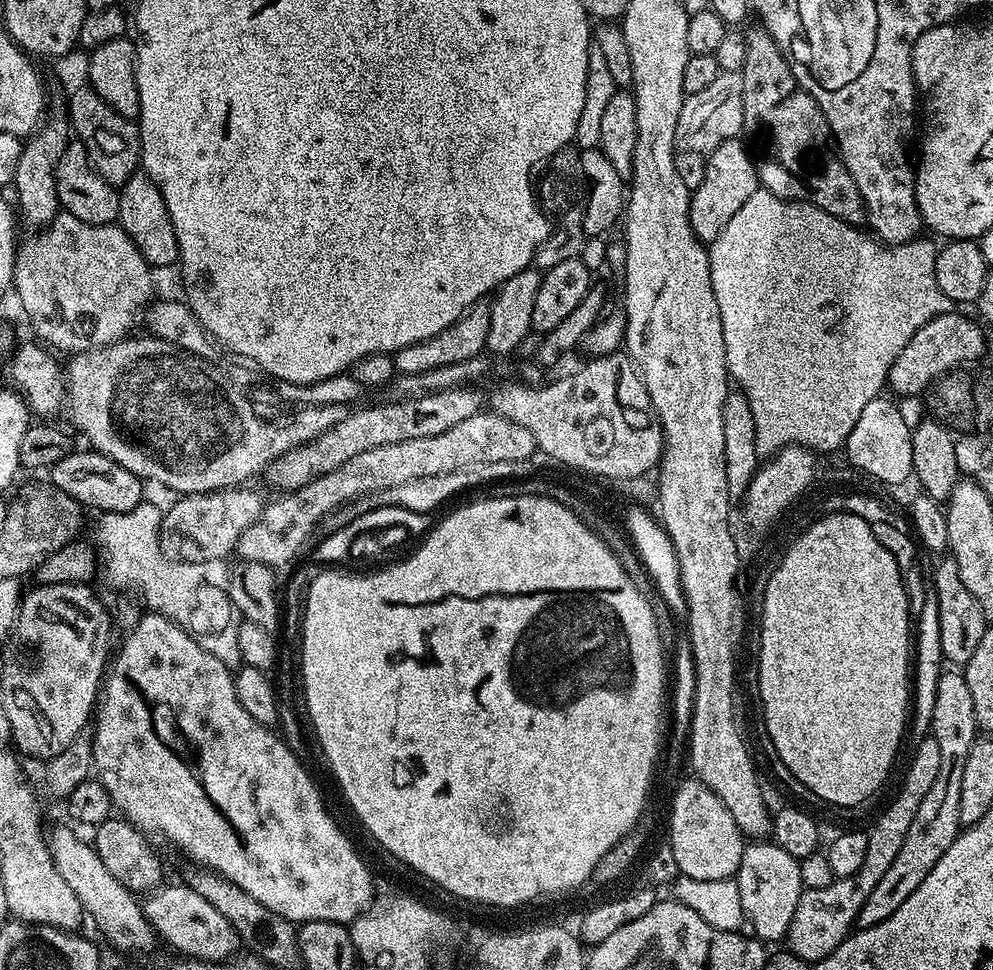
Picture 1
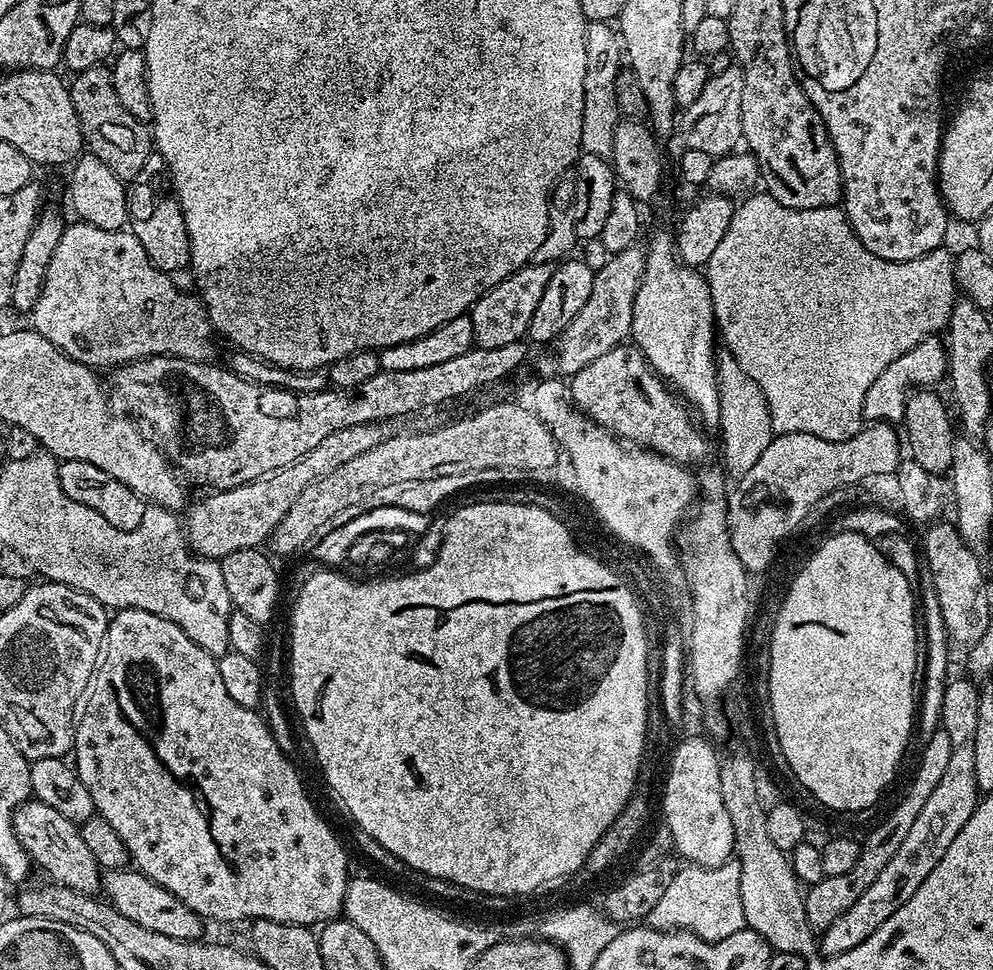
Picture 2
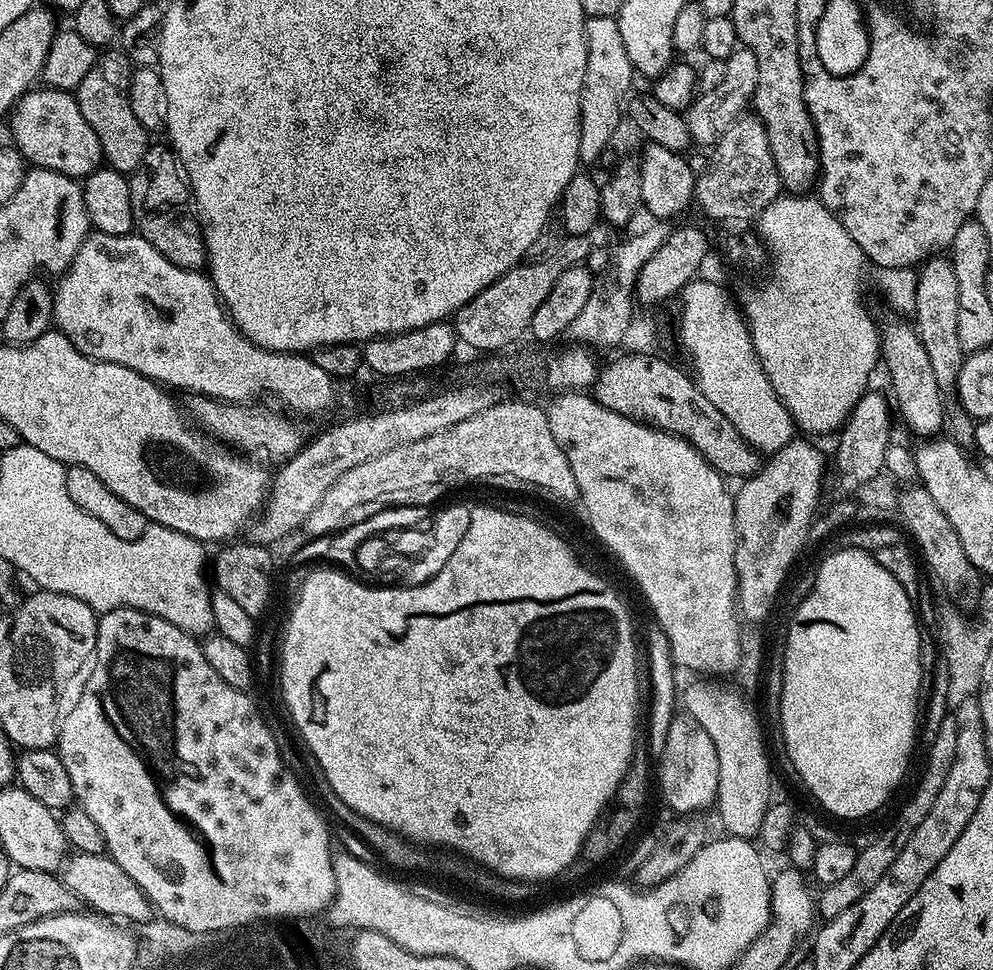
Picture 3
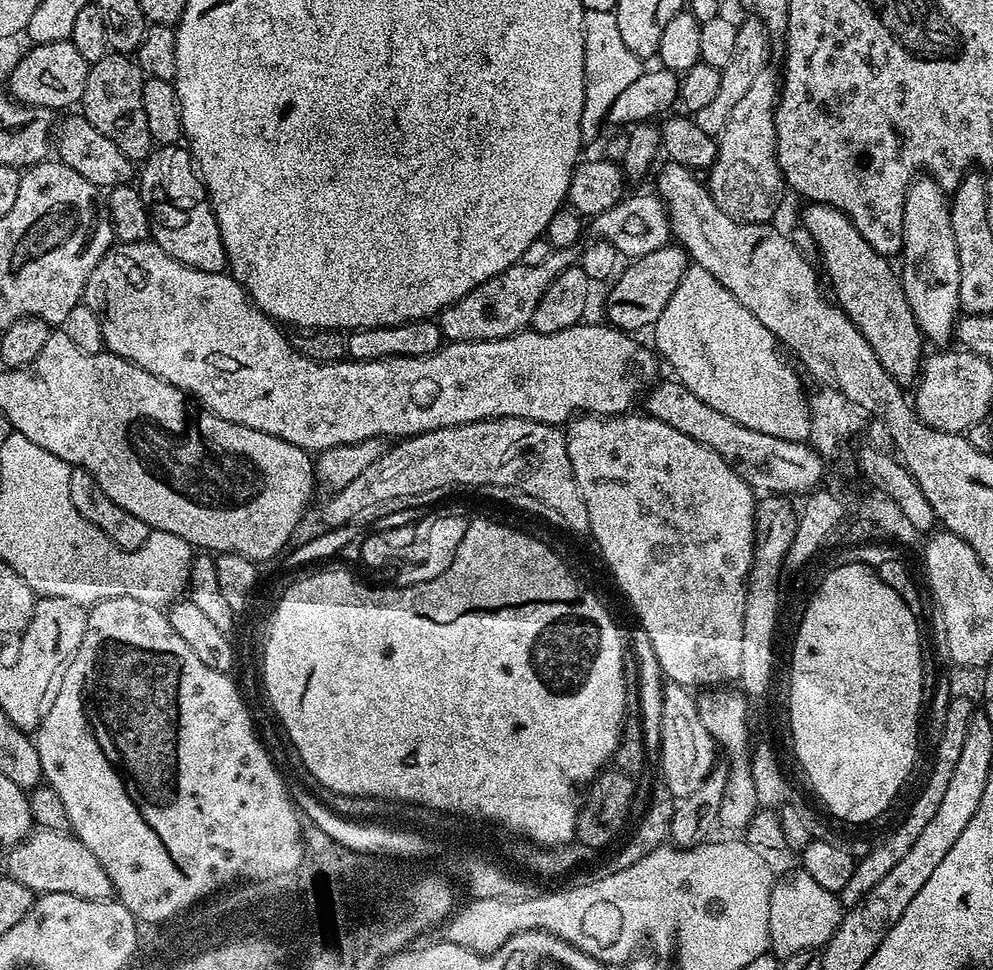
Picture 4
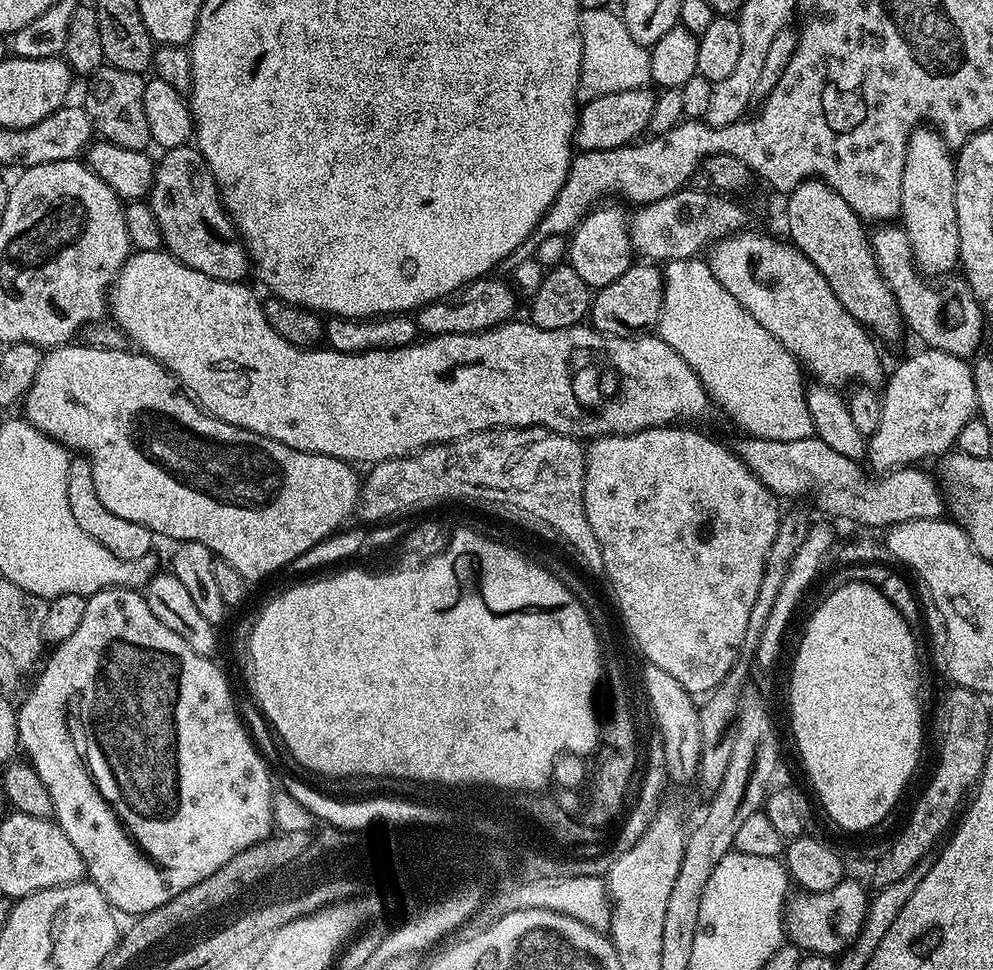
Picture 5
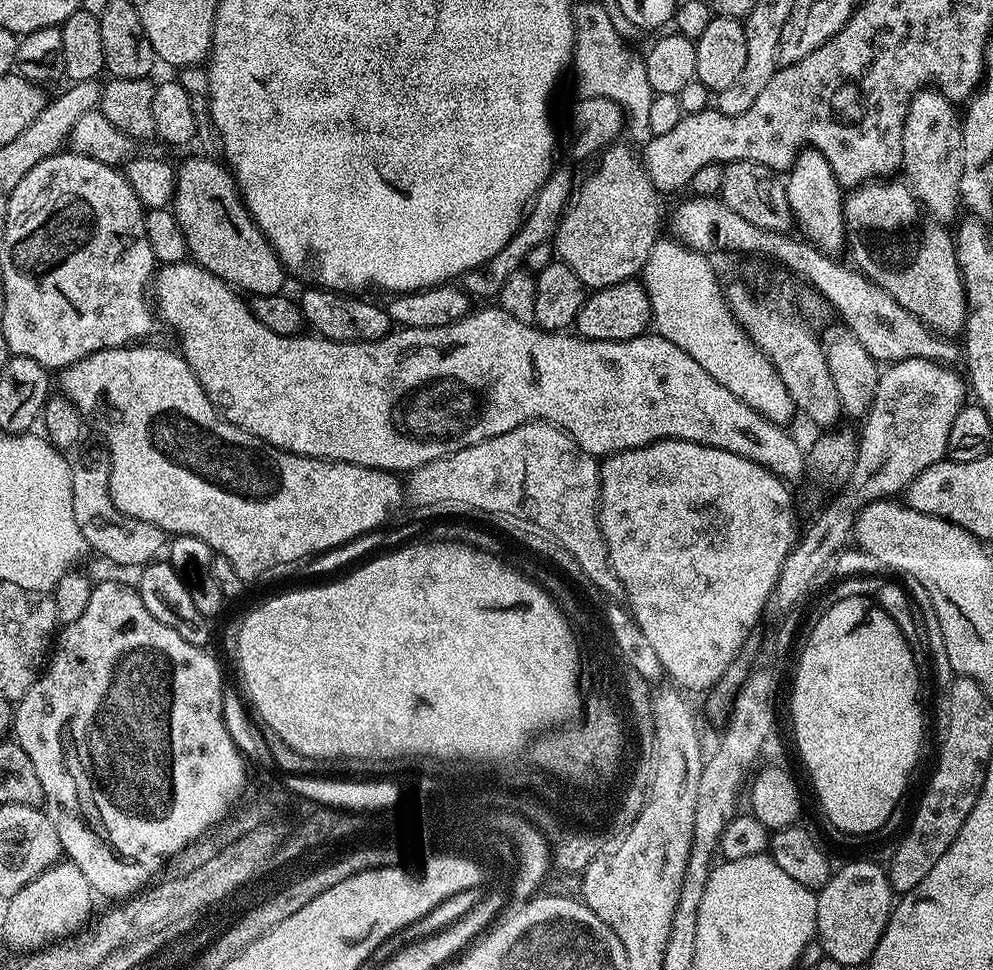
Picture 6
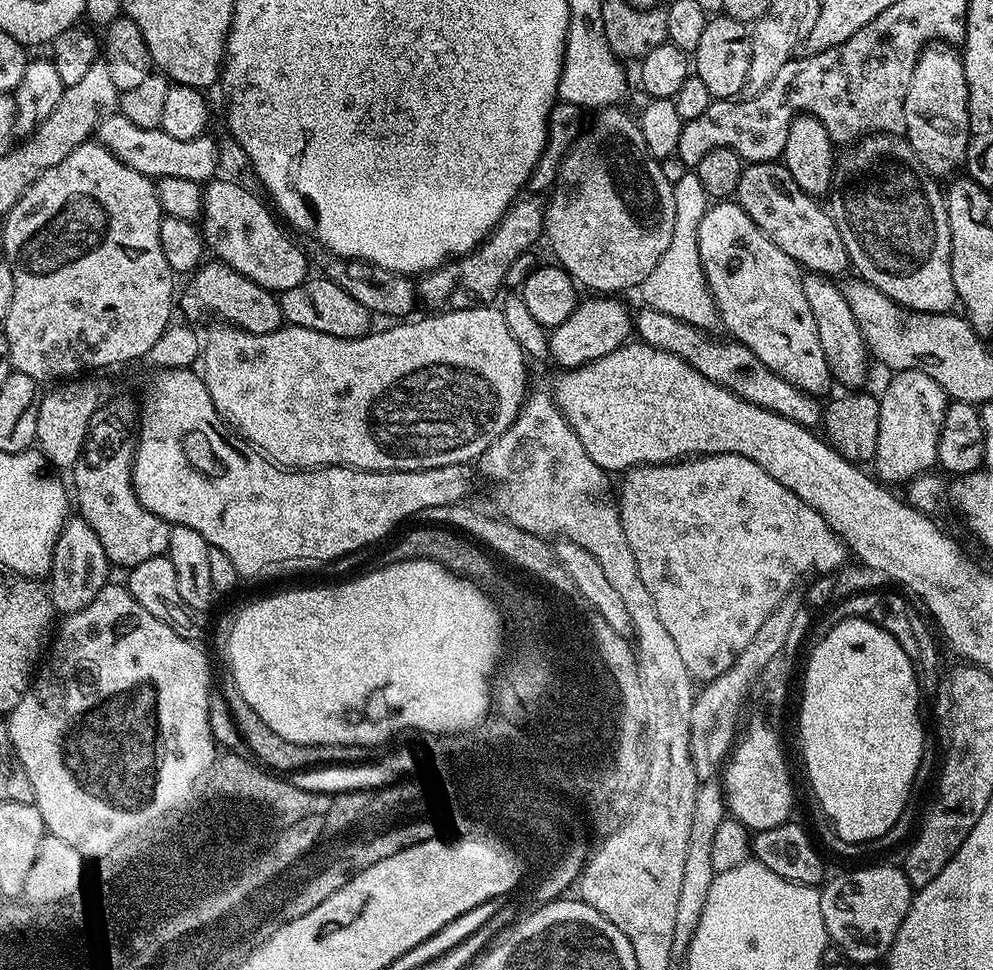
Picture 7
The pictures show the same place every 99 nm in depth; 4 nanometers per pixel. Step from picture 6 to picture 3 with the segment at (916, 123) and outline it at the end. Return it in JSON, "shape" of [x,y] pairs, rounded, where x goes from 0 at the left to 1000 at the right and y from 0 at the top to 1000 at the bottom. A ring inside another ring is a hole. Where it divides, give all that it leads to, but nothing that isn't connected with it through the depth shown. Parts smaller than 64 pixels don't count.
{"shape":[[[936,267],[924,280],[920,337],[937,369],[937,377],[941,377],[945,398],[959,400],[959,384],[966,388],[969,374],[965,353],[965,287],[961,287],[961,278],[954,267],[941,267]]]}

